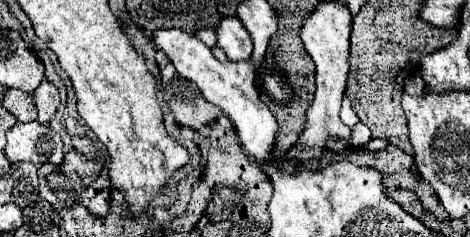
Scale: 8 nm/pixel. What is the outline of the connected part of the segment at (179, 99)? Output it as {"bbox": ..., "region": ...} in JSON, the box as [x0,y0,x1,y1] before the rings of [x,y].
{"bbox":[161,65,221,129],"region":[[[173,65],[161,69],[161,91],[175,121],[183,127],[201,129],[221,115],[221,109],[207,103],[197,85],[179,77]]]}

